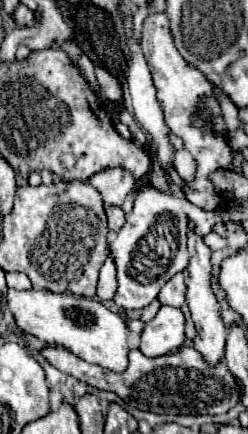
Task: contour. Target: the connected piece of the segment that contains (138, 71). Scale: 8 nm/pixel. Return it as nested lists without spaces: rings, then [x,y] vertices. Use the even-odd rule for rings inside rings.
[[[131,17],[123,19],[125,25],[125,35],[127,35],[127,45],[133,57],[133,63],[129,65],[129,93],[133,101],[133,113],[135,119],[147,129],[147,133],[157,141],[159,145],[159,163],[163,169],[171,167],[171,157],[173,157],[173,147],[169,143],[169,127],[163,121],[163,111],[157,103],[155,97],[155,85],[151,81],[151,73],[147,69],[147,63],[141,53],[141,45],[131,39]]]

